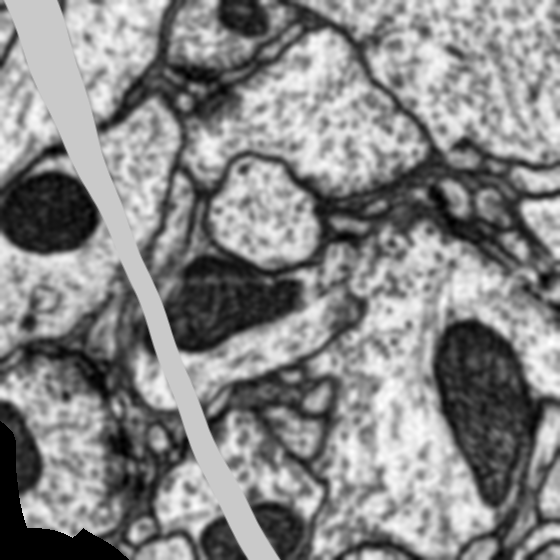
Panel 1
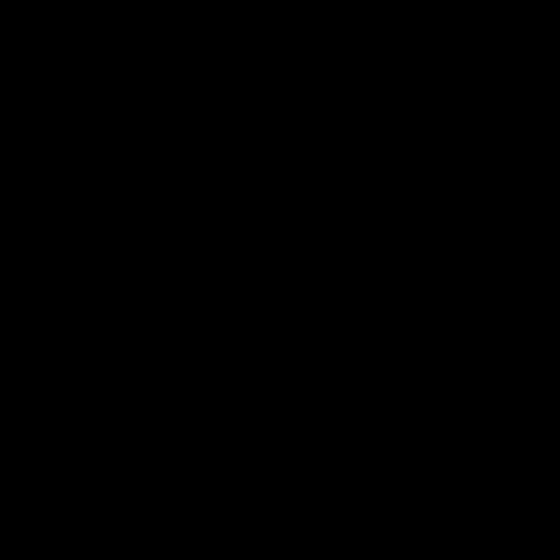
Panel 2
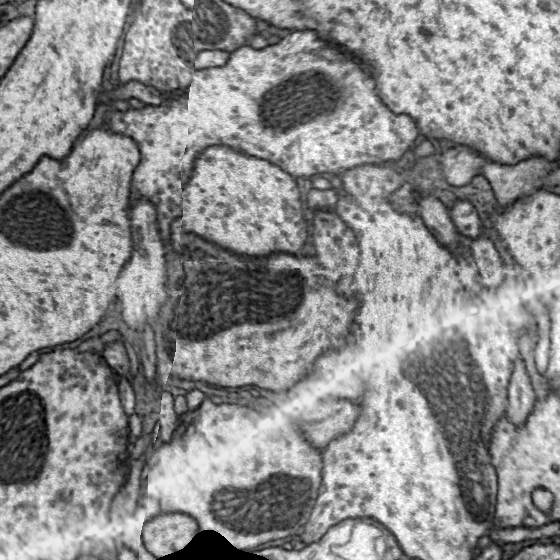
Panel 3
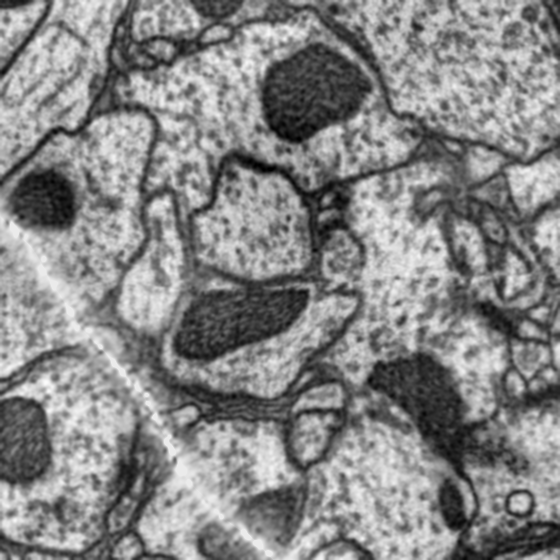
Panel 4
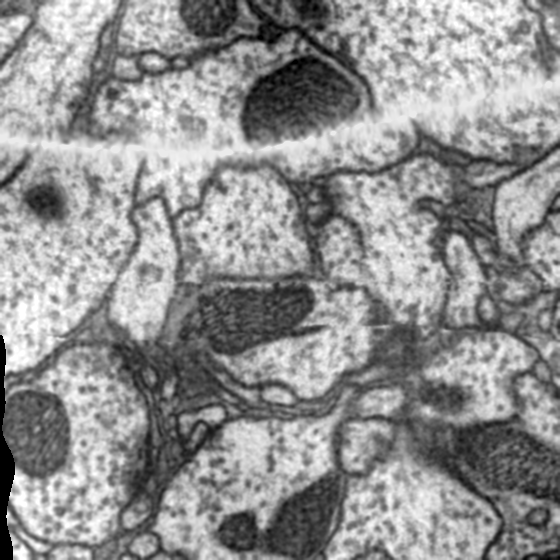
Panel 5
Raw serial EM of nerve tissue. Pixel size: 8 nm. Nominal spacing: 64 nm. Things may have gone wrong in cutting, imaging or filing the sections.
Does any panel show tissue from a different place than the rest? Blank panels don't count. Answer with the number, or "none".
none

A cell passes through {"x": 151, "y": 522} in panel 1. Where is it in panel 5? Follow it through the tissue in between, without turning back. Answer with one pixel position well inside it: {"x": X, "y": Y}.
{"x": 148, "y": 543}

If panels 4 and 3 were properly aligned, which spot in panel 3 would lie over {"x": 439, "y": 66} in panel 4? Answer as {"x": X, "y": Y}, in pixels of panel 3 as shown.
{"x": 447, "y": 63}

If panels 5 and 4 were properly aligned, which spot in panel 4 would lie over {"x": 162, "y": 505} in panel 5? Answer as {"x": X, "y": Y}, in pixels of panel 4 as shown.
{"x": 142, "y": 511}

